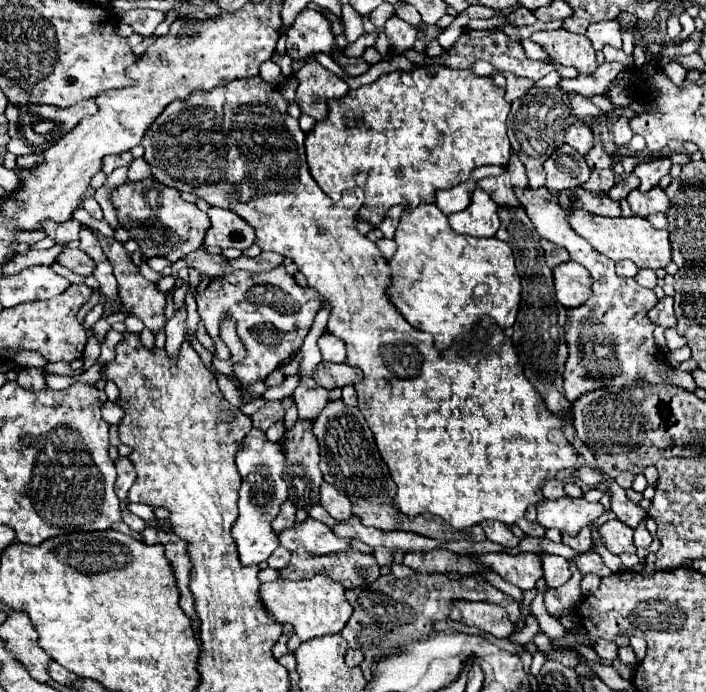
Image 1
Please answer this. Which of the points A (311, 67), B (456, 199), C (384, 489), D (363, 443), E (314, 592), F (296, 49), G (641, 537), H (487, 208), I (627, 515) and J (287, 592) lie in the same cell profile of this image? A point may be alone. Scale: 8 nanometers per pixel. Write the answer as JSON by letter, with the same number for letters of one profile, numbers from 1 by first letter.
{"A":1,"B":2,"C":3,"D":3,"E":4,"F":5,"G":6,"H":7,"I":8,"J":4}

